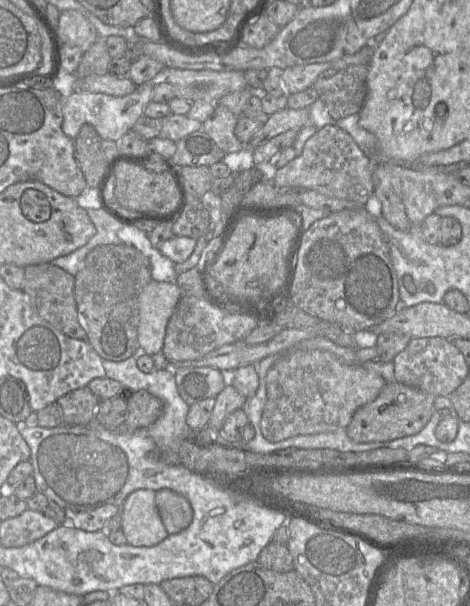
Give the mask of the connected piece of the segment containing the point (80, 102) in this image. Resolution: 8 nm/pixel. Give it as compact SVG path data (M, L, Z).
M153 83L139 85L125 96L112 96L104 93L73 91L64 105L63 132L75 140L84 124L95 128L102 140L119 142L120 139L132 130L137 120L144 115L144 109L152 101Z

